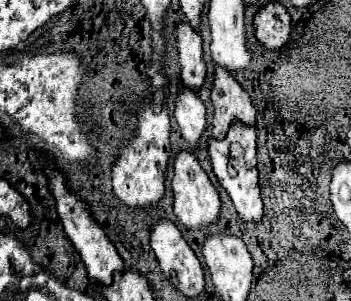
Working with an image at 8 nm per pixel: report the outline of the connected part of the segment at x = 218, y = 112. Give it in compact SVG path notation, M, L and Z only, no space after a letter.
M216 66L214 72L212 106L214 106L212 136L218 140L228 132L234 118L246 122L248 126L252 126L256 120L256 108L252 106L250 100L246 100L246 90L240 84L236 84L230 72L224 70L222 66Z

